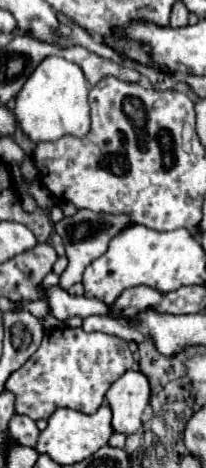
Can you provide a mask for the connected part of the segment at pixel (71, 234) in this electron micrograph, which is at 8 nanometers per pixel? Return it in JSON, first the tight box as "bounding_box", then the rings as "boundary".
{"bounding_box":[56,209,134,289],"boundary":[[[80,209],[80,211],[76,211],[76,215],[64,217],[60,223],[56,223],[56,233],[62,237],[64,247],[66,247],[66,257],[68,257],[68,267],[60,275],[58,287],[70,289],[74,283],[80,283],[82,271],[86,269],[86,265],[106,253],[110,237],[116,237],[118,233],[122,233],[122,229],[128,229],[130,225],[134,225],[134,223],[130,221],[130,217],[126,217],[126,213],[110,215],[110,213],[94,213],[88,209]]]}

